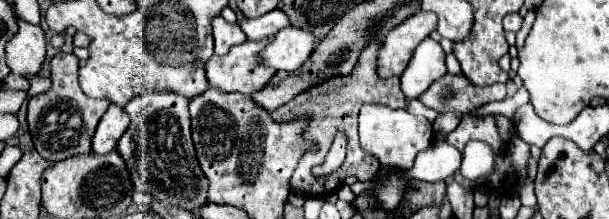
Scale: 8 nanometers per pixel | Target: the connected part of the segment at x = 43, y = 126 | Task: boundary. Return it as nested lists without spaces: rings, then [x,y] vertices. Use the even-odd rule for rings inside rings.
[[[58,52],[54,56],[54,64],[50,64],[50,80],[50,90],[32,96],[28,102],[28,124],[36,152],[48,162],[60,162],[76,154],[88,154],[96,124],[110,106],[108,100],[92,100],[80,92],[78,58],[72,52]]]

